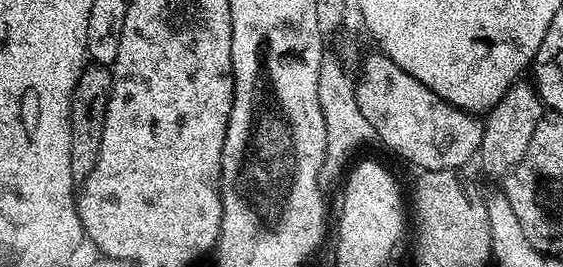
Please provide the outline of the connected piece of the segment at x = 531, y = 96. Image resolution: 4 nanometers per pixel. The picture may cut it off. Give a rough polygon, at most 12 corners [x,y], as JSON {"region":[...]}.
{"region":[[517,81],[483,116],[478,164],[503,180],[546,114]]}

